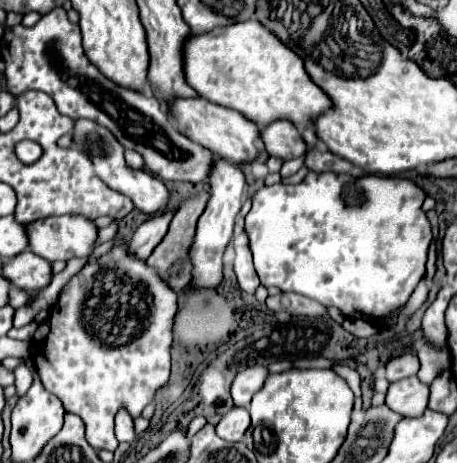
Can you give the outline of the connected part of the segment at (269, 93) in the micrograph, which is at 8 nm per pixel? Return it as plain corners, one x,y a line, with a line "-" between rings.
257,19
217,27
199,37
191,35
185,43
183,59
187,83
203,99
235,109
259,127
267,127
279,119
311,127
325,109
333,107
327,93
307,75
303,59
277,35
271,35
263,23
257,23

